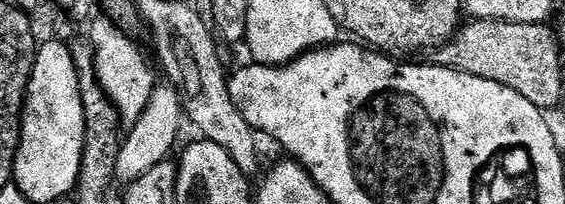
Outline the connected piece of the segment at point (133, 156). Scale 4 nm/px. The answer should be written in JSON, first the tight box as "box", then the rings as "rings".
{"box":[116,83,185,186],"rings":[[[170,83],[156,84],[145,111],[141,111],[141,119],[137,119],[137,123],[130,126],[122,138],[117,155],[116,182],[124,186],[131,185],[137,179],[141,179],[145,171],[149,171],[157,163],[168,160],[172,156],[171,148],[179,137],[179,128],[182,125],[185,125],[185,114],[179,90]]]}

